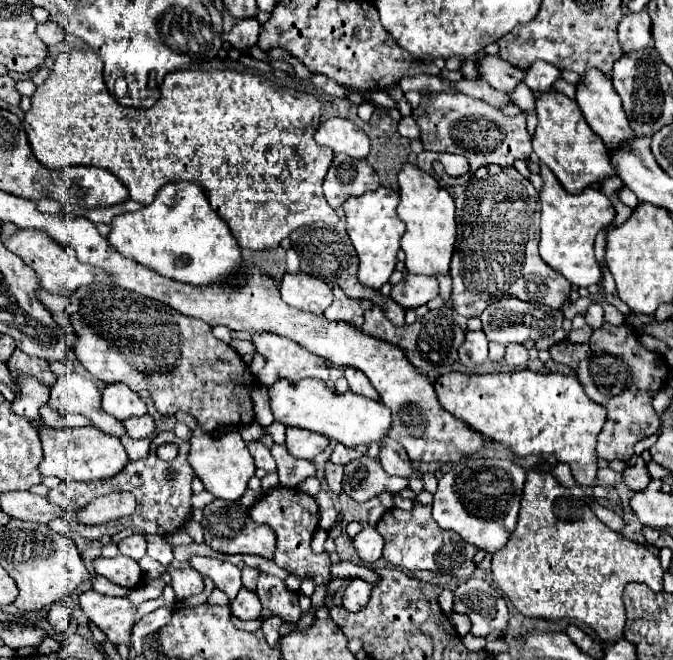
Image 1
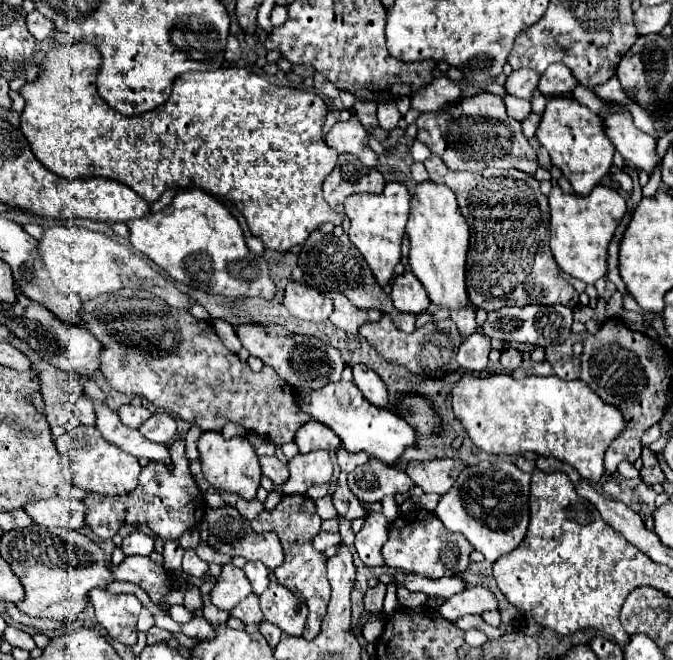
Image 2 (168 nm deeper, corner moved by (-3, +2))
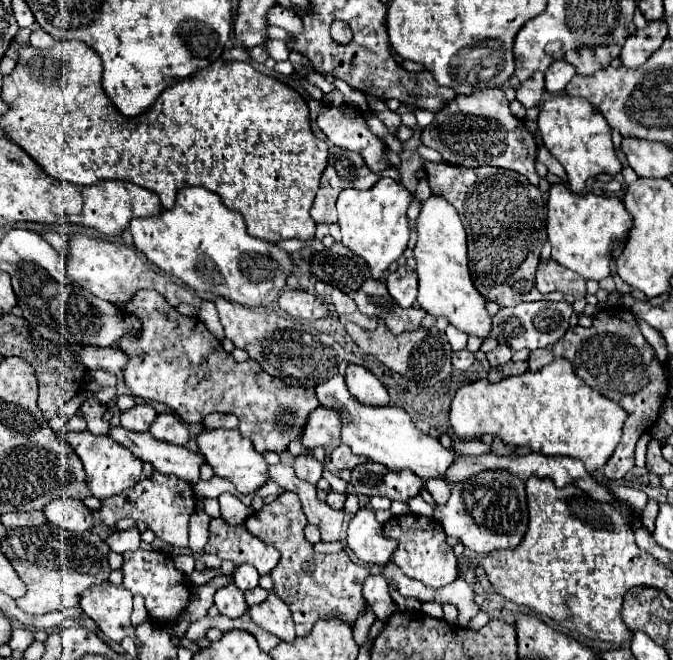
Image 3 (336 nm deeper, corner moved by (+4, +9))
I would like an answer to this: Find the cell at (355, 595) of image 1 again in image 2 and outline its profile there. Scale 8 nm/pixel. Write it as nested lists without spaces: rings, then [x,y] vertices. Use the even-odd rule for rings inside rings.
[[[379,582],[373,588],[367,588],[365,594],[363,594],[365,610],[373,612],[373,614],[379,614],[383,610],[383,598],[385,598],[385,584],[383,582]]]

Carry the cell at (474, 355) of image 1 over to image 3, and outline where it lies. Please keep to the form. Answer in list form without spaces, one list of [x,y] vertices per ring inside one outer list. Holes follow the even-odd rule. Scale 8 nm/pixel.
[[[464,349],[464,351],[452,353],[451,361],[452,365],[454,365],[454,369],[468,369],[468,367],[474,363],[474,355]]]

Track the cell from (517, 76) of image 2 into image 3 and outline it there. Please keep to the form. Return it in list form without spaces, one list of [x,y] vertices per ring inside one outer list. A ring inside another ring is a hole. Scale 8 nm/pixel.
[[[534,73],[534,77],[530,77],[528,81],[524,81],[518,89],[516,89],[516,99],[526,107],[536,107],[542,101],[544,95],[544,73]]]

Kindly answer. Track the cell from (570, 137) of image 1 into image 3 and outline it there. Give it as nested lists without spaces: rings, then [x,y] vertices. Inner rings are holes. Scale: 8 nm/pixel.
[[[554,95],[544,101],[538,115],[538,127],[542,131],[544,145],[562,163],[568,175],[568,185],[574,193],[584,191],[588,177],[596,177],[600,173],[620,173],[622,165],[612,147],[612,131],[608,129],[608,123],[598,113],[598,109],[592,109],[592,105],[588,105],[588,101],[582,97]]]

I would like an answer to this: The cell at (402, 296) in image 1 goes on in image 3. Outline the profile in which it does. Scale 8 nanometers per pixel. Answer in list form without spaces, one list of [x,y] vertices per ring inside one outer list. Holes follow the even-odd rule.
[[[408,265],[398,267],[398,271],[390,273],[386,279],[390,295],[398,301],[400,307],[412,307],[418,293],[418,277],[416,271]]]

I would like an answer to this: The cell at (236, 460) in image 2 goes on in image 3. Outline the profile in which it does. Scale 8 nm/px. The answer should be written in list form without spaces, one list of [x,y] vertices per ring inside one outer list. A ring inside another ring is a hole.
[[[216,429],[216,431],[202,431],[202,435],[198,437],[198,447],[200,453],[206,457],[206,463],[214,469],[214,473],[218,477],[226,477],[230,479],[236,489],[242,495],[252,495],[254,491],[258,491],[262,485],[268,483],[268,463],[266,459],[254,449],[250,439],[242,439],[238,429],[226,431],[226,429]]]

